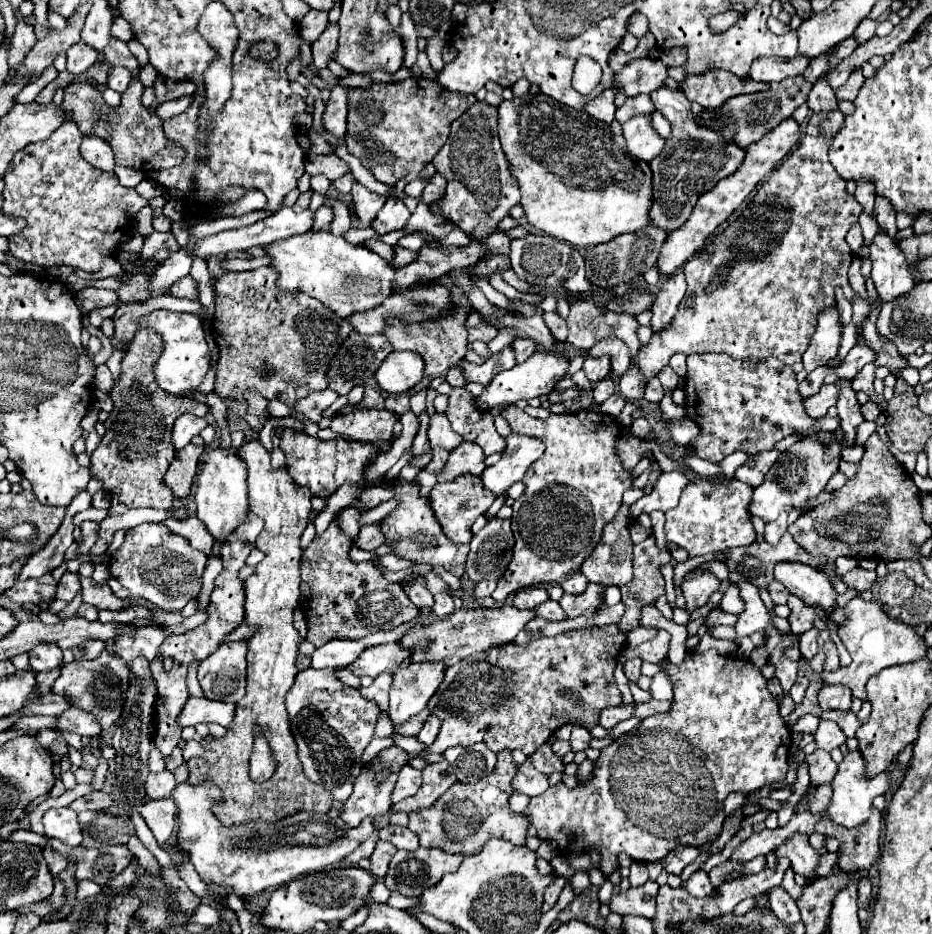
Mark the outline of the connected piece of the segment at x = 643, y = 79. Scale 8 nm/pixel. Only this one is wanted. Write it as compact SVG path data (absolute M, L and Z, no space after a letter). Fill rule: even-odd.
M633 59L625 65L623 71L615 73L615 87L623 87L629 97L639 93L651 93L663 87L667 71L669 67L661 59Z

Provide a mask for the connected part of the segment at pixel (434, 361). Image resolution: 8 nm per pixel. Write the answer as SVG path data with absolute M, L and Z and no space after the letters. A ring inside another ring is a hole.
M447 275L439 277L439 279L433 279L433 281L417 281L413 283L411 287L397 287L395 291L411 291L411 289L423 289L423 287L431 287L435 283L443 283L445 287L449 287L451 291L451 297L453 297L453 305L451 305L451 315L447 313L445 317L441 319L431 319L431 321L419 321L419 323L405 323L399 315L389 315L385 317L385 329L383 329L383 335L387 337L389 345L393 349L401 349L401 351L415 351L423 357L425 363L424 375L428 377L443 377L451 367L455 367L467 353L467 329L465 329L465 321L471 313L471 301L467 299L467 295L451 283L451 279Z

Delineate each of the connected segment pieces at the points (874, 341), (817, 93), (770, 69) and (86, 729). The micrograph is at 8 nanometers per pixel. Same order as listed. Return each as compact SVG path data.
M877 299L877 307L871 307L869 317L865 319L863 337L867 339L867 345L877 353L875 365L878 367L886 366L896 375L899 370L909 367L909 364L899 355L894 343L887 337L879 335L879 331L877 331L877 317L879 317L881 307L883 307L883 301Z
M825 75L821 79L817 79L815 87L811 89L809 93L809 99L807 99L807 105L811 111L833 111L833 109L839 109L839 101L831 89L831 85L825 81Z
M795 55L791 59L783 59L783 57L759 57L755 59L755 63L751 65L749 77L755 81L783 81L785 77L795 77L799 73L803 73L809 65L811 57L807 55Z
M69 707L67 711L63 711L63 715L57 715L57 725L53 727L53 731L73 731L77 735L93 737L101 733L101 727L91 713L79 711L79 707Z

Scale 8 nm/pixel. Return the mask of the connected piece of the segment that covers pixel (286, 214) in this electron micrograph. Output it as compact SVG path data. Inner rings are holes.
M283 207L279 213L263 219L263 221L257 221L257 223L249 225L249 227L241 227L241 229L233 229L233 231L223 231L219 235L213 235L209 239L199 241L197 247L195 247L195 255L205 259L207 255L219 255L219 253L229 253L229 251L237 251L237 249L249 249L253 245L269 245L269 243L275 243L279 239L289 239L291 235L299 235L299 233L311 231L313 217L315 217L315 211L311 211L311 209L295 213L291 207Z

